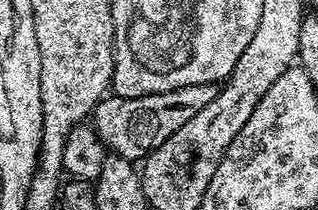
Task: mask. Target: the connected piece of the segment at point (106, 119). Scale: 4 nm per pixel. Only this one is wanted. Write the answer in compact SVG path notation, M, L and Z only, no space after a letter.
M187 85L170 92L150 93L140 97L118 97L110 94L101 99L92 113L92 126L105 147L131 162L138 162L159 144L182 128L195 113L206 108L216 95L217 85Z

